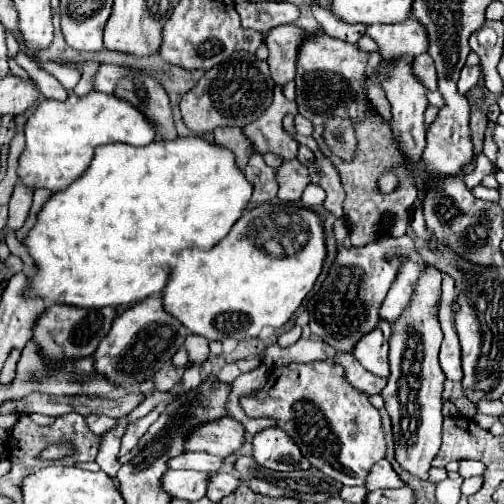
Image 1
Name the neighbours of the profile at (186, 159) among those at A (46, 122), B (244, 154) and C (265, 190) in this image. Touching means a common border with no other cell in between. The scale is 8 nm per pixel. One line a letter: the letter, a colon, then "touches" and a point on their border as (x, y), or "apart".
A: touches (93, 156)
B: touches (232, 154)
C: touches (251, 185)

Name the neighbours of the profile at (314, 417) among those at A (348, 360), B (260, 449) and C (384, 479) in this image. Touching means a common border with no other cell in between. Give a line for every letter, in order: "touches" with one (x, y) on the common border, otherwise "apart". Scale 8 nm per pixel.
A: touches (347, 381)
B: touches (295, 444)
C: touches (370, 469)

